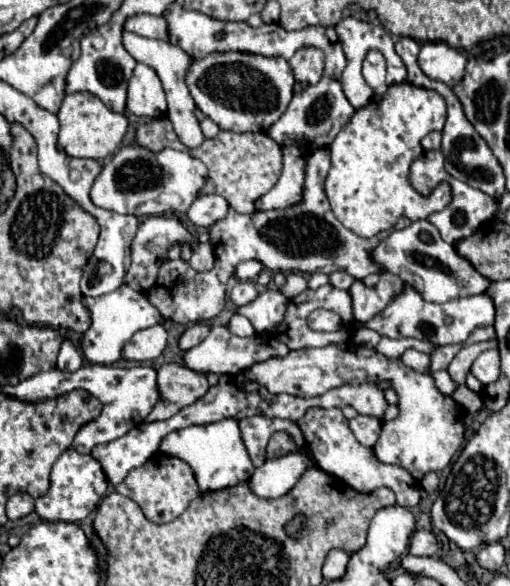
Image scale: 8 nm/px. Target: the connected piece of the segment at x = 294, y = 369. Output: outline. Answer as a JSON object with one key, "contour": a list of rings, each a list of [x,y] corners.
{"contour":[[[354,342],[332,344],[326,348],[302,348],[292,350],[282,358],[268,358],[264,362],[252,364],[242,372],[246,382],[258,382],[266,386],[270,394],[290,394],[300,398],[322,396],[324,392],[338,388],[342,384],[362,384],[390,380],[398,392],[400,414],[396,420],[384,422],[378,442],[374,444],[374,454],[384,464],[394,464],[406,468],[416,480],[422,480],[426,472],[442,472],[450,462],[456,450],[464,442],[464,410],[452,402],[450,396],[444,396],[434,386],[430,374],[420,374],[402,364],[398,358],[388,358],[374,348],[358,346]]]}

